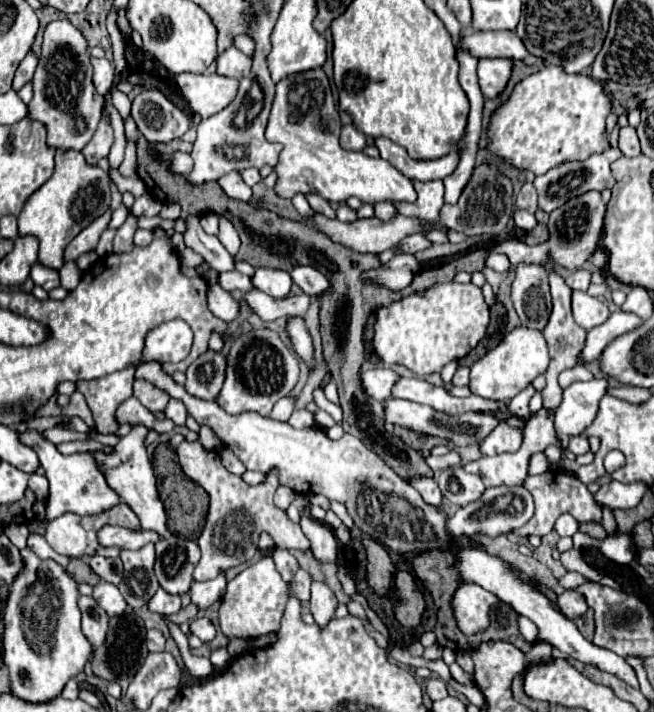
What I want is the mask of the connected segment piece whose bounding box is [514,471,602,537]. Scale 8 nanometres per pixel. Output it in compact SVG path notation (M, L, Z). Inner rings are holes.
M546 471L540 475L527 476L523 486L530 491L536 503L536 513L534 517L524 525L514 529L514 533L518 537L528 537L528 535L546 535L554 529L554 521L562 515L562 513L570 513L572 517L576 517L580 523L586 521L600 521L602 519L602 507L596 503L594 495L588 491L588 487L576 477L576 475L566 475L566 473L552 473ZM556 505L558 505L558 517L556 517Z

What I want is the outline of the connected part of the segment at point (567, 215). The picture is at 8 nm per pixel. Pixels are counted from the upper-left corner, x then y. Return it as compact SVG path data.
M588 191L586 195L580 195L576 199L570 199L566 205L554 209L550 213L550 221L548 221L548 233L550 237L534 247L528 247L520 241L512 241L506 239L502 241L494 253L504 253L508 255L512 265L518 263L528 263L528 265L560 265L564 269L578 269L586 259L590 259L590 255L596 251L598 241L600 241L600 233L602 233L602 221L604 221L604 213L606 213L606 205L602 203L602 197L598 191Z

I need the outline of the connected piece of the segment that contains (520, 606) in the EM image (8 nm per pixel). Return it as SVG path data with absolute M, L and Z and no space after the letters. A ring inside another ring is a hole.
M462 549L462 551L456 551L456 553L458 553L458 557L460 557L460 573L462 573L462 577L464 577L468 583L476 583L476 585L484 587L486 591L494 593L500 601L504 601L506 605L510 605L514 611L518 611L520 615L524 615L524 617L528 617L530 621L534 621L534 623L538 625L538 629L540 629L540 639L552 643L554 647L558 647L558 649L560 649L562 653L566 653L568 657L578 659L578 661L582 661L582 663L586 663L586 665L594 665L594 667L598 667L600 671L612 673L612 675L616 675L618 679L622 679L624 683L628 683L628 685L632 685L634 689L638 689L638 679L636 679L636 673L634 673L632 665L628 665L624 657L620 657L620 655L616 655L616 653L612 653L612 651L608 651L608 649L604 649L604 647L596 647L594 643L586 641L586 639L582 637L582 633L578 631L578 627L574 627L574 623L572 623L570 619L566 619L562 613L558 613L542 593L534 591L534 587L530 587L530 585L516 573L514 565L506 563L506 561L500 559L500 557L490 557L488 553L476 551L476 549Z

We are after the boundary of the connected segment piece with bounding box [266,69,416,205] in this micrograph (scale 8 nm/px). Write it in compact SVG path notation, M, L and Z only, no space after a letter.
M322 69L306 71L282 79L276 85L276 97L268 119L266 139L270 143L282 143L278 165L274 167L278 181L274 191L282 199L292 199L296 193L318 193L328 203L346 203L350 197L358 197L362 203L380 201L416 201L416 191L410 179L396 171L384 159L372 159L364 153L344 151L338 143L340 117L334 107L330 81Z

